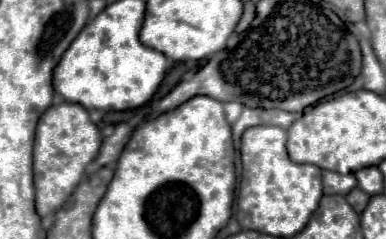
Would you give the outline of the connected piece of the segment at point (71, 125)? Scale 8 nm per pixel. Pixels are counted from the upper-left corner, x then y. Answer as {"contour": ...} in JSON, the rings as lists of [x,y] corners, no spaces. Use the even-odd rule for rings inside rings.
{"contour":[[[54,104],[38,120],[34,136],[34,188],[36,188],[36,212],[40,218],[54,214],[66,198],[74,192],[84,176],[88,162],[98,154],[102,136],[88,112],[80,104]]]}

